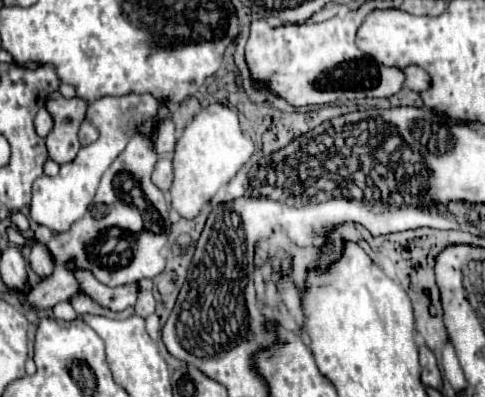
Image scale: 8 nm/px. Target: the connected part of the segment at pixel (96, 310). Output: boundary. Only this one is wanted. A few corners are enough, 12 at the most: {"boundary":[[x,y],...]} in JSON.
{"boundary":[[75,294],[71,302],[79,314],[127,318],[133,308],[113,312],[87,294]]}

